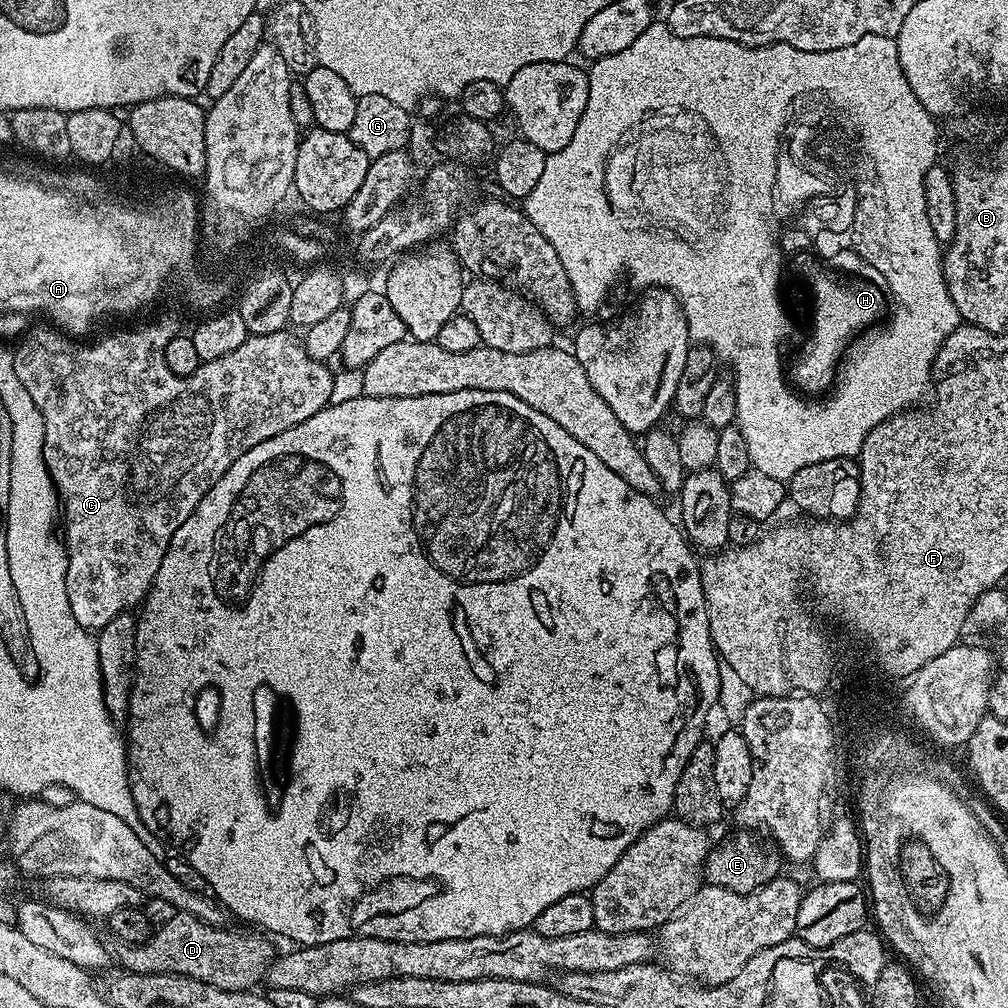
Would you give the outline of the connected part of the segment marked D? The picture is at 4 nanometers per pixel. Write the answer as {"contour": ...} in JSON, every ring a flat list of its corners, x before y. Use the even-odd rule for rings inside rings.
{"contour":[[176,912,174,918,170,918,170,922,159,925,153,931,152,935,148,937,146,942,141,944,125,944,119,950,120,952,120,968,130,971,137,972,145,976,146,974,154,974,155,972,165,972,166,974,182,974,183,976,189,976,190,978,198,978,198,982,206,982,210,986,218,986,218,990,234,990,235,992,247,992,249,990,255,989,257,987,256,983,259,980,263,981,268,974,268,968,271,966,274,959,274,951,272,952,273,941,269,939,263,931,260,930,244,930,248,932,239,932,236,928,228,928,229,926,221,926,219,924,207,924,202,922,198,918,194,918,188,912]]}

